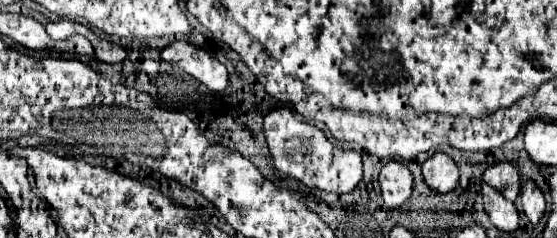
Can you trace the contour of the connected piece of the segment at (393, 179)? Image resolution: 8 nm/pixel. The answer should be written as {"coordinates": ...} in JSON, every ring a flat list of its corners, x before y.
{"coordinates":[[389,161,387,165,383,165,383,169,379,173,379,185,381,185,381,195,385,201,385,207,395,209,411,197,413,175,405,163]]}

